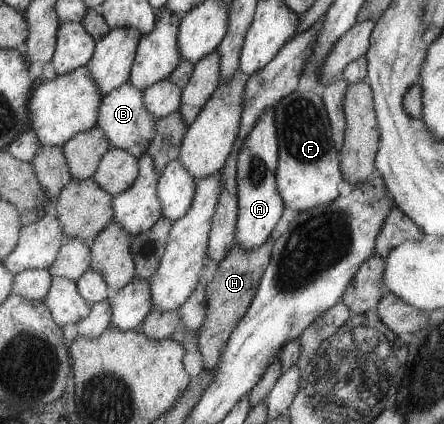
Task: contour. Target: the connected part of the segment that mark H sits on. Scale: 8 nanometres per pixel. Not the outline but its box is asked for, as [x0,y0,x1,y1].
[198,237,275,372]

